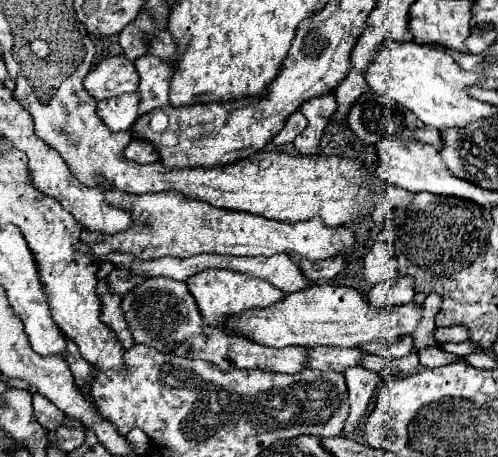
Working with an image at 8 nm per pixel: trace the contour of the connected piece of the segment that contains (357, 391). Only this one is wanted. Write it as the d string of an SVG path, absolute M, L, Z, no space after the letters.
M356 365L356 367L346 369L344 377L346 377L348 393L350 393L350 415L348 415L348 421L344 427L344 435L348 435L360 423L360 417L364 415L376 385L380 383L380 375Z

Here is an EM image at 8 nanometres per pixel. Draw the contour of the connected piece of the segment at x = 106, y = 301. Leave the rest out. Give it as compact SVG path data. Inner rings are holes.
M100 279L96 285L96 295L100 299L102 305L102 315L100 321L104 321L104 325L108 325L116 339L122 343L122 347L128 351L134 345L134 337L130 333L130 327L124 319L124 311L122 311L122 295L116 295L110 291L106 279Z

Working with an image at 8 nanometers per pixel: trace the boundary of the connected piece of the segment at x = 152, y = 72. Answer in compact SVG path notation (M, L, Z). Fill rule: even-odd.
M140 57L134 61L134 67L140 75L140 105L138 105L138 117L156 109L156 107L166 107L168 101L168 87L172 79L172 71L168 63L160 61L158 57Z

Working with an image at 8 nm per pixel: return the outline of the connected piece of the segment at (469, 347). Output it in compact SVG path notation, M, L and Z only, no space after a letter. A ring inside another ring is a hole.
M469 341L463 343L443 343L442 345L440 345L440 348L441 346L444 351L457 355L459 357L463 357L470 353L482 351L478 349L476 345L470 343Z

